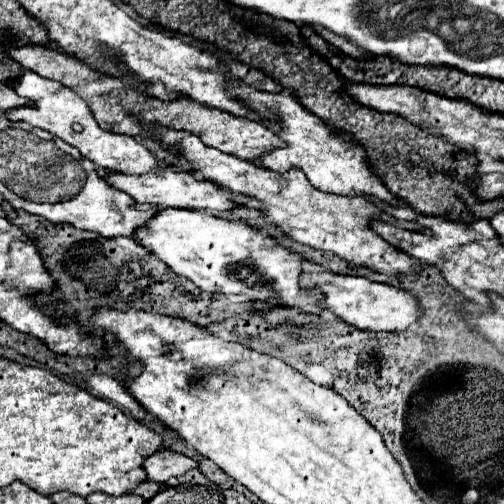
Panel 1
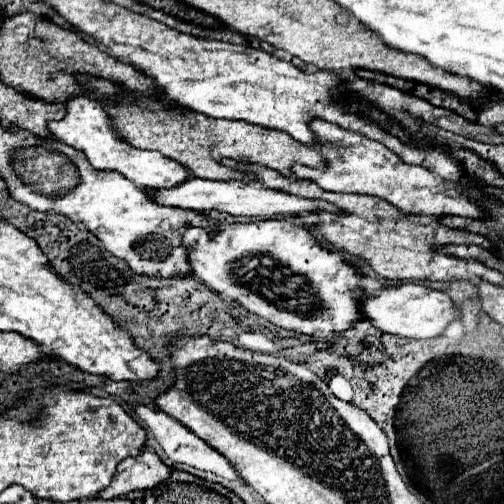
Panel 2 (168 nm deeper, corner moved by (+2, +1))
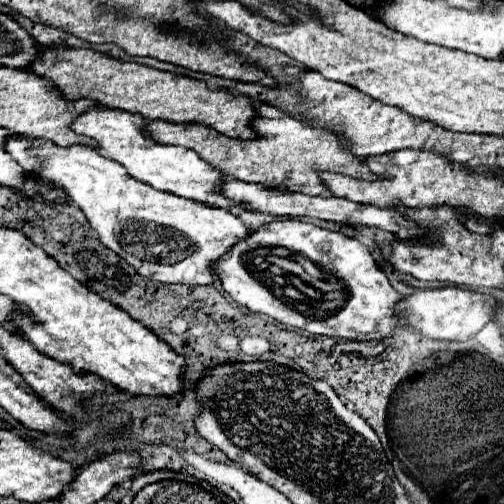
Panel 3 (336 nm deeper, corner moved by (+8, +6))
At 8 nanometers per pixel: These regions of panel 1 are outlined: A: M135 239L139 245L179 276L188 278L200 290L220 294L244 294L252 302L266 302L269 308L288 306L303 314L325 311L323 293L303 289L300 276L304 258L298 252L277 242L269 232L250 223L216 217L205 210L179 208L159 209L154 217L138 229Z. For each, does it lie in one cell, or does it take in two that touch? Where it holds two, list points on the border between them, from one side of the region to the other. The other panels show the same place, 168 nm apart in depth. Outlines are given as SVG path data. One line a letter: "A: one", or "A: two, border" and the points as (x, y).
A: one

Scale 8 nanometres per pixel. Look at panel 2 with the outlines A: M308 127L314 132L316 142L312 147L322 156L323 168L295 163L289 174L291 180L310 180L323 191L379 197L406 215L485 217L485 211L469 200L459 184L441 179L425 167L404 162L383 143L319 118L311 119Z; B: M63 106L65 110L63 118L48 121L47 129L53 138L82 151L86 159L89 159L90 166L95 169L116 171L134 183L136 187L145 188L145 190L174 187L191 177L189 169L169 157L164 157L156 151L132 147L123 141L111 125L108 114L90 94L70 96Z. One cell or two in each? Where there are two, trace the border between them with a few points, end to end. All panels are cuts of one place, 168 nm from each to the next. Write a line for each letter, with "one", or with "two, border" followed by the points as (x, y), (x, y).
A: one
B: one

